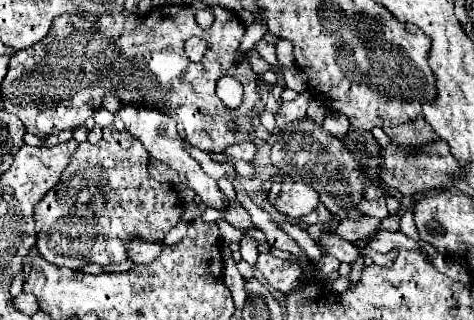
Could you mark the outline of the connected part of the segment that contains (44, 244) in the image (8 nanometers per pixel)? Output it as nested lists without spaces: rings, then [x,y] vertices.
[[[113,124],[103,128],[103,138],[97,144],[81,142],[71,162],[61,174],[59,184],[55,184],[47,196],[35,206],[37,222],[37,250],[41,256],[55,264],[67,266],[71,270],[81,270],[85,264],[113,264],[127,258],[127,244],[131,240],[157,242],[177,226],[183,210],[181,202],[171,186],[165,186],[149,176],[149,154],[143,144],[133,138],[127,130],[119,132]]]

